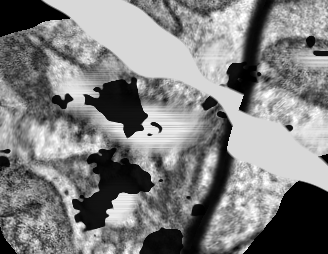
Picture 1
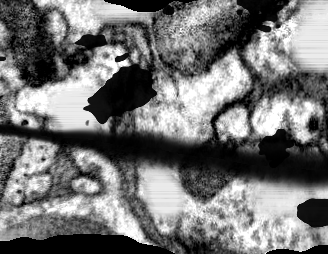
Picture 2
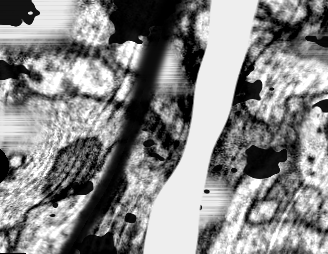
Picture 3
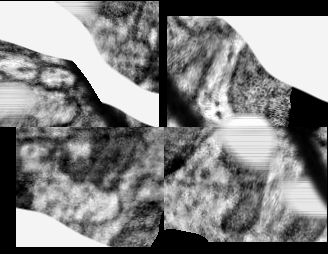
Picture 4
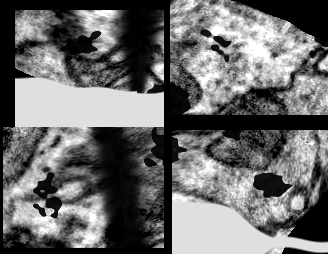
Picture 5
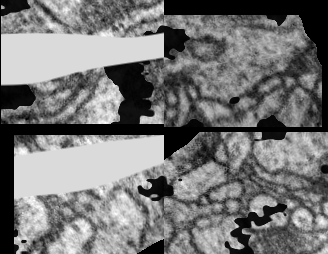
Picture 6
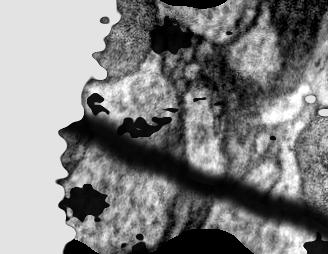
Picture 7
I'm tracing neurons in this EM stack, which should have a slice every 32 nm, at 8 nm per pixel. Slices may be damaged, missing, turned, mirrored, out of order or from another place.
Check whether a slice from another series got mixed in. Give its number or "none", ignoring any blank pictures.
6

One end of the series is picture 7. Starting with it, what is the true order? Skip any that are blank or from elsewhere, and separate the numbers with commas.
7, 1, 5, 4, 3, 2

